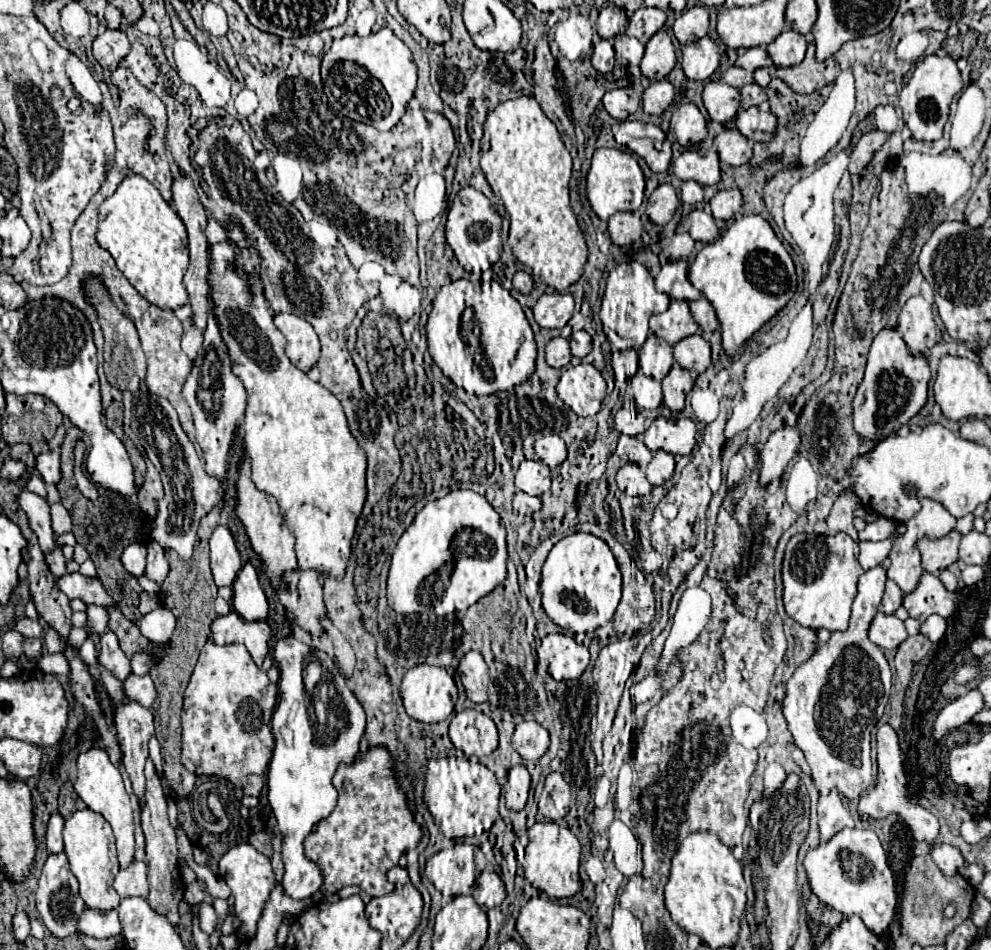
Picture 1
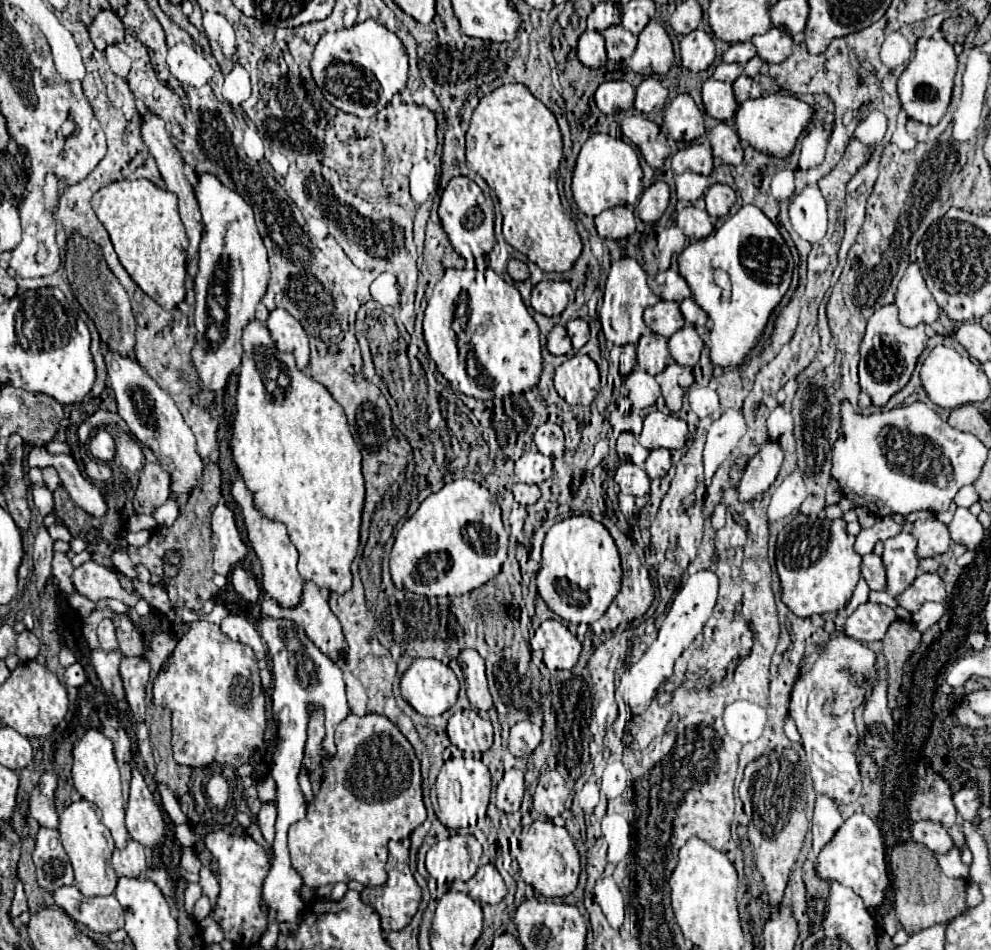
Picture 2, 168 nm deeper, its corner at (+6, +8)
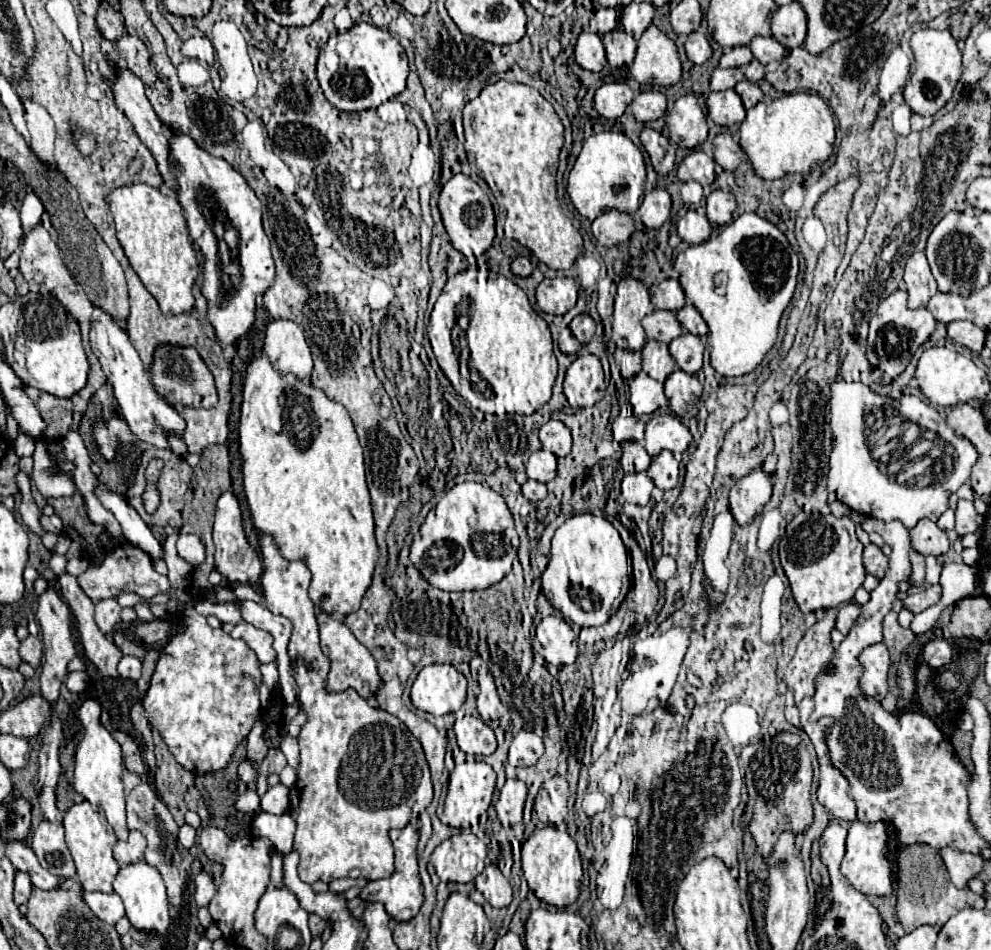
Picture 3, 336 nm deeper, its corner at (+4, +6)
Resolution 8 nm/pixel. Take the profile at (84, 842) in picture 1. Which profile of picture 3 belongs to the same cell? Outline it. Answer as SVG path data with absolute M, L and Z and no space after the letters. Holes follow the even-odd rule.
M83 801L79 805L73 805L65 813L63 825L65 825L65 841L73 855L73 861L77 865L77 879L83 885L83 891L111 893L113 891L111 883L119 871L119 865L111 855L111 847L115 845L117 837L115 837L113 829L107 825L103 811L95 805L91 805L89 801Z

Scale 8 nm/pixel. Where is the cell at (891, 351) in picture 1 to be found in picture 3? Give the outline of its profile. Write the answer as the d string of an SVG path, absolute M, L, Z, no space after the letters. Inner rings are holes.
M897 289L887 299L881 301L875 317L869 323L869 345L867 345L867 359L871 365L879 367L883 371L883 383L889 383L895 379L911 361L913 351L921 343L929 339L929 335L935 331L935 317L927 307L909 309L907 307L907 291Z

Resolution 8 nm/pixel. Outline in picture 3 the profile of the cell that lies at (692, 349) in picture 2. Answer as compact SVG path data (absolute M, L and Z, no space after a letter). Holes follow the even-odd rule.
M683 333L677 339L669 343L671 357L675 363L689 375L695 375L701 371L701 361L703 361L703 343L699 341L697 335Z

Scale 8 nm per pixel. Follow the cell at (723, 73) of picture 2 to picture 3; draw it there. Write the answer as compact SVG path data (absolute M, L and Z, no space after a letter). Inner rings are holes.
M715 69L711 75L711 91L727 91L733 89L745 75L741 69Z

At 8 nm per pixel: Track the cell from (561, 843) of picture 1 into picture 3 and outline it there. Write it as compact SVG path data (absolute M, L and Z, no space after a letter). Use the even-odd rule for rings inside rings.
M551 825L537 829L523 843L521 855L523 855L523 875L527 879L529 889L537 895L537 899L545 901L547 905L555 905L559 909L575 903L575 899L581 893L579 887L583 879L583 867L577 845L567 833L561 833Z

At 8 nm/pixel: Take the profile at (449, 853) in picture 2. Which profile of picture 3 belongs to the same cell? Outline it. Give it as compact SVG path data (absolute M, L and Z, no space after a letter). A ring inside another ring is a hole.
M453 835L445 839L431 855L431 863L441 881L445 883L469 883L485 867L483 843L475 835Z

